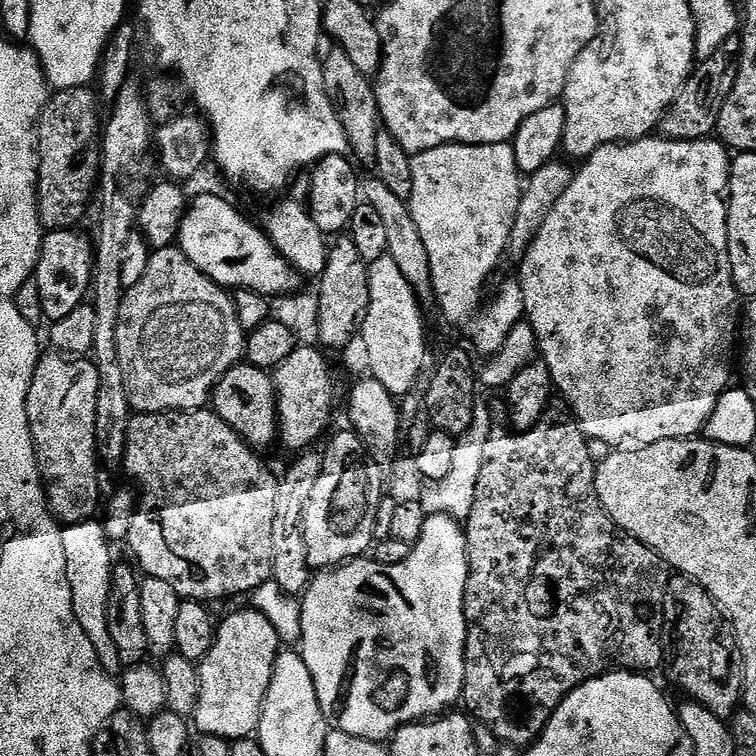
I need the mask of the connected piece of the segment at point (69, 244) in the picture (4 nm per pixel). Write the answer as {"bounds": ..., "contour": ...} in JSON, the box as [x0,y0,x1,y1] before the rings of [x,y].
{"bounds":[34,230,94,322],"contour":[[[52,230],[45,235],[40,251],[40,261],[34,279],[44,301],[44,319],[55,322],[66,318],[77,306],[85,303],[92,287],[94,271],[94,244],[80,230]]]}

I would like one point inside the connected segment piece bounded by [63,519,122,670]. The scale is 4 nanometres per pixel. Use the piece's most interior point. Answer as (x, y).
(88, 548)

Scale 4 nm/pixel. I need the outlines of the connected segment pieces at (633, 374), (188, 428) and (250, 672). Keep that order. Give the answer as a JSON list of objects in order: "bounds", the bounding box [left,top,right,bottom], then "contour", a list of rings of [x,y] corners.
[{"bounds":[522,138,742,450],"contour":[[[645,138],[645,139],[643,139],[643,140],[630,140],[630,141],[627,141],[627,142],[621,142],[621,143],[619,143],[619,144],[607,144],[607,145],[606,145],[606,146],[602,146],[602,147],[601,147],[601,148],[599,148],[599,149],[598,149],[598,151],[597,151],[597,152],[595,152],[595,153],[594,153],[594,155],[593,155],[593,156],[590,156],[590,157],[587,157],[587,160],[586,160],[586,162],[584,162],[584,163],[581,163],[581,164],[584,164],[584,165],[582,165],[582,166],[581,166],[581,168],[578,168],[578,171],[577,171],[577,172],[576,172],[576,173],[575,173],[575,175],[573,175],[573,177],[572,177],[572,185],[570,185],[570,187],[569,187],[569,188],[568,188],[568,189],[567,189],[567,190],[566,190],[566,194],[562,194],[562,198],[558,198],[558,206],[554,206],[554,210],[552,210],[552,211],[551,211],[551,212],[550,212],[550,218],[548,218],[548,219],[547,219],[547,220],[546,220],[546,222],[545,222],[545,223],[544,223],[544,226],[543,226],[543,228],[542,228],[542,230],[541,230],[541,231],[540,231],[540,233],[539,233],[539,235],[537,235],[537,236],[536,236],[536,238],[535,238],[535,240],[534,240],[534,242],[533,242],[533,243],[532,243],[532,245],[531,245],[531,247],[529,247],[529,248],[528,248],[528,251],[527,251],[527,252],[525,252],[525,253],[524,253],[524,255],[523,255],[523,257],[522,257],[522,263],[524,263],[524,272],[525,272],[525,276],[524,276],[524,280],[523,280],[523,279],[522,279],[522,287],[523,287],[523,290],[524,290],[524,307],[525,307],[525,309],[526,309],[526,320],[527,320],[527,323],[530,323],[530,324],[532,324],[532,326],[533,326],[533,330],[535,330],[535,331],[536,331],[536,338],[537,338],[537,340],[538,340],[538,342],[539,342],[539,351],[538,351],[538,352],[539,352],[539,355],[540,355],[540,356],[541,356],[541,357],[542,357],[542,362],[543,362],[543,364],[545,364],[545,365],[546,365],[546,366],[547,366],[547,368],[548,368],[548,369],[549,369],[549,370],[550,370],[550,374],[551,374],[551,375],[552,375],[552,383],[553,383],[553,385],[554,385],[554,388],[555,388],[555,391],[556,391],[556,392],[557,392],[557,393],[559,393],[559,395],[560,395],[560,392],[561,392],[561,394],[562,394],[562,395],[564,395],[564,396],[565,396],[565,398],[566,398],[566,399],[568,399],[568,404],[569,404],[569,406],[568,406],[568,405],[567,405],[567,407],[568,407],[568,408],[569,408],[569,409],[571,409],[571,411],[572,411],[572,412],[573,412],[573,413],[574,413],[574,416],[575,416],[575,419],[576,419],[576,420],[577,420],[577,421],[578,421],[578,423],[579,423],[579,425],[580,425],[580,427],[581,427],[581,428],[583,428],[583,429],[584,429],[584,435],[585,435],[585,436],[587,436],[587,437],[589,437],[589,438],[594,438],[594,439],[602,439],[602,440],[604,440],[604,441],[605,441],[605,442],[608,442],[608,443],[610,443],[610,444],[611,444],[611,446],[612,446],[612,448],[613,448],[613,449],[614,449],[614,450],[620,450],[620,449],[623,449],[623,448],[624,448],[624,447],[625,447],[625,446],[643,446],[643,445],[645,445],[645,444],[653,444],[653,443],[654,443],[654,442],[666,442],[666,441],[667,441],[667,440],[687,440],[687,439],[689,439],[689,438],[696,438],[696,437],[699,437],[699,436],[700,436],[700,435],[701,435],[701,433],[703,433],[703,432],[704,432],[704,431],[705,431],[705,429],[707,429],[707,427],[708,427],[708,420],[709,420],[709,418],[710,418],[710,417],[712,417],[712,415],[713,415],[713,414],[714,414],[714,406],[718,406],[718,398],[719,398],[719,397],[720,397],[720,395],[722,395],[722,393],[723,393],[723,392],[724,392],[724,391],[725,391],[725,390],[726,390],[726,389],[728,389],[728,388],[729,388],[729,387],[730,387],[730,385],[731,385],[731,384],[732,384],[732,383],[733,383],[733,380],[732,380],[732,359],[734,359],[734,358],[735,358],[735,356],[736,356],[736,359],[737,359],[737,356],[738,356],[738,332],[737,332],[737,336],[736,336],[736,327],[738,327],[738,326],[739,326],[739,324],[740,324],[740,327],[741,327],[741,324],[742,324],[742,297],[741,297],[741,294],[740,294],[740,291],[739,291],[739,290],[738,290],[738,289],[737,289],[737,288],[736,288],[736,283],[735,283],[735,282],[734,282],[734,270],[733,270],[733,269],[732,269],[732,263],[731,263],[731,262],[730,262],[730,246],[729,246],[729,245],[728,245],[728,202],[729,202],[729,199],[730,199],[730,185],[731,185],[731,183],[732,183],[732,161],[733,161],[733,157],[732,157],[732,156],[731,156],[731,155],[730,155],[730,152],[729,152],[729,149],[728,149],[728,148],[727,148],[727,147],[725,147],[725,145],[724,145],[724,144],[723,144],[723,143],[721,143],[721,141],[720,141],[720,140],[719,140],[719,139],[716,139],[716,138],[705,138],[705,139],[702,139],[702,140],[669,140],[669,139],[667,139],[667,138],[659,138],[659,139],[660,139],[660,140],[656,140],[656,139],[657,139],[657,138]]]},{"bounds":[122,410,282,602],"contour":[[[193,410],[191,412],[145,412],[137,415],[128,428],[128,445],[122,465],[140,483],[138,487],[138,507],[132,517],[132,525],[126,539],[127,546],[132,547],[136,555],[135,563],[144,567],[145,577],[162,578],[162,582],[170,582],[179,596],[186,600],[213,602],[224,600],[227,596],[251,594],[266,581],[273,579],[275,573],[276,553],[278,551],[278,521],[282,516],[280,504],[280,484],[276,476],[255,456],[253,445],[243,440],[235,428],[231,428],[215,410]]]},{"bounds":[194,606,282,742],"contour":[[[248,606],[245,612],[232,612],[219,621],[210,654],[199,661],[200,701],[194,724],[205,736],[221,736],[229,742],[251,737],[259,729],[264,699],[274,674],[282,641],[270,618]]]}]

